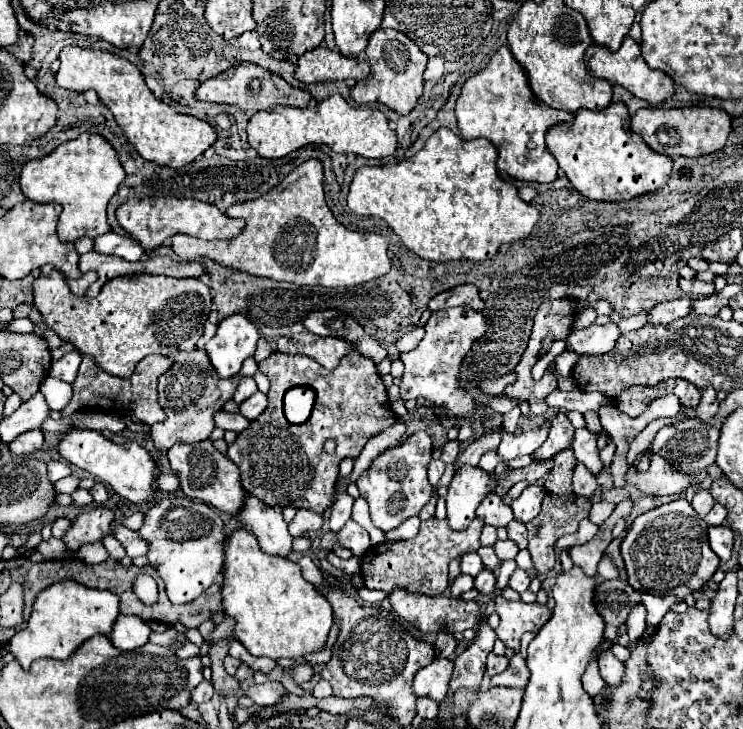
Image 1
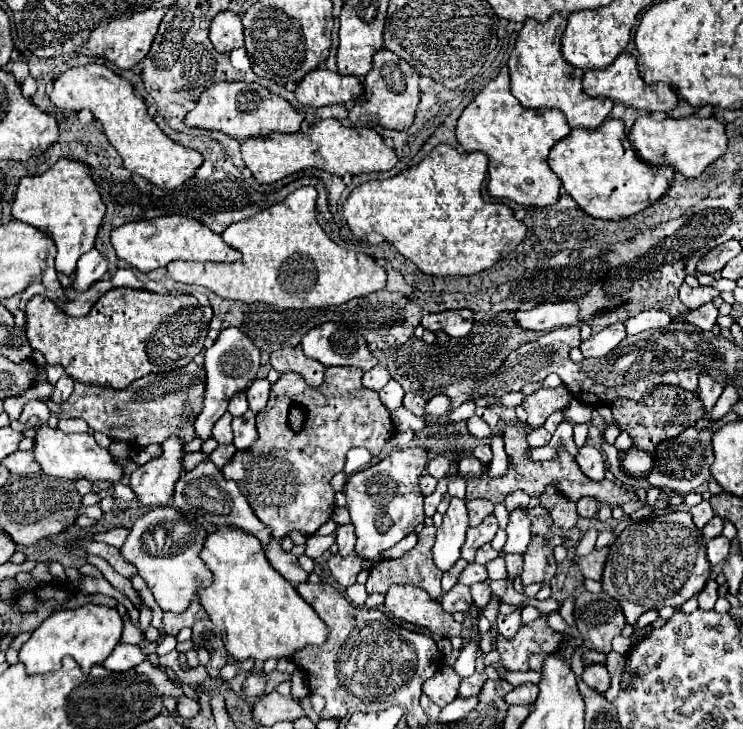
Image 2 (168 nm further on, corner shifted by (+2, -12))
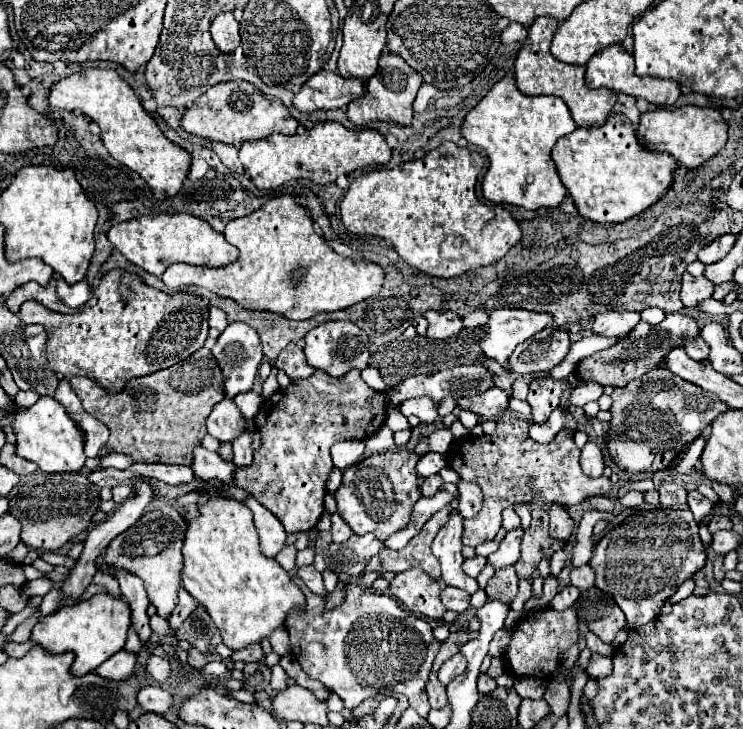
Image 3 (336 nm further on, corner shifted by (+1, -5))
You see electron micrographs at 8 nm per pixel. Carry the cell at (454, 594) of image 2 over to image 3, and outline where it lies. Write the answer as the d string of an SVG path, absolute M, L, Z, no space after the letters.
M444 587L440 591L440 599L442 599L442 605L446 609L452 609L456 613L462 613L468 609L470 605L470 595L462 589L454 589L454 587Z

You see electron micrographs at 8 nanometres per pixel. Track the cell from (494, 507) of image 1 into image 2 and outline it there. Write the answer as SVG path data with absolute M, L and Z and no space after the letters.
M471 500L471 502L467 502L467 510L469 510L471 526L479 526L487 516L493 514L493 502L489 502L489 500Z

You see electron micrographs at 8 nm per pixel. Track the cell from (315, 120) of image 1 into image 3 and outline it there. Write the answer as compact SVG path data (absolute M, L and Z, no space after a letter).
M318 123L304 135L270 135L258 141L246 141L246 145L240 147L240 161L244 169L250 173L250 179L258 189L276 189L288 181L294 179L308 179L318 185L334 183L338 175L348 175L356 169L362 169L366 165L386 165L390 161L390 147L386 145L384 137L376 129L346 129L340 123Z

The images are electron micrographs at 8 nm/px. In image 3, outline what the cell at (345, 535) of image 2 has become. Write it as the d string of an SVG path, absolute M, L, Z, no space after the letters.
M334 513L332 515L332 541L344 543L344 541L348 541L350 535L352 535L352 529L348 527L348 523L342 521L342 517L338 517L338 513Z

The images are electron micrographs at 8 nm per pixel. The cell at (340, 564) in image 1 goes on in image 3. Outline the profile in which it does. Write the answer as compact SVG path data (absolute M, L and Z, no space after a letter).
M352 535L346 543L332 543L328 557L336 571L358 577L366 569L368 561L382 549L382 541L378 541L374 535Z

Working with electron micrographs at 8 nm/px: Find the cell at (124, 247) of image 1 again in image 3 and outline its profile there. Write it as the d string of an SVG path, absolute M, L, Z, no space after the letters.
M58 279L56 281L56 295L66 307L74 309L74 307L82 307L88 301L90 291L88 291L86 281L80 281L78 285L66 285L64 279Z

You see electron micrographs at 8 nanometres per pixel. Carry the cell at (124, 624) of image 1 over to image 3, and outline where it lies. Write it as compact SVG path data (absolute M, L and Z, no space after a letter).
M122 651L122 653L116 653L114 657L110 657L110 661L104 661L96 669L96 673L108 681L126 681L132 675L134 665L136 665L136 655Z

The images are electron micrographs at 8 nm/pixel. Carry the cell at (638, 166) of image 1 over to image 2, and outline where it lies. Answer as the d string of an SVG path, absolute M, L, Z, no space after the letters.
M607 118L595 130L571 130L567 142L561 140L551 148L547 162L577 206L589 216L603 220L621 220L645 210L659 200L673 182L671 168L655 168L635 154L627 142L623 122L613 118Z

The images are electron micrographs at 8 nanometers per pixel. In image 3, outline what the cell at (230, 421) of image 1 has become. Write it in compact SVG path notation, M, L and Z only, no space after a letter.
M224 399L218 405L214 405L212 413L208 415L208 433L216 437L218 441L234 441L246 431L256 431L256 423L242 417L240 409L236 409L232 399Z

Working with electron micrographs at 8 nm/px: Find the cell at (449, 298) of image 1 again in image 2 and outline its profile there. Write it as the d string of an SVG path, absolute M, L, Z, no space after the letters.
M445 310L437 314L427 314L421 320L421 326L437 332L437 328L445 330L451 338L467 336L473 328L473 312L471 310Z

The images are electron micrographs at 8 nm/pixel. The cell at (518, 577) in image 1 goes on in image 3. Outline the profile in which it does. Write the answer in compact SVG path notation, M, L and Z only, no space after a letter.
M458 511L450 515L448 523L438 531L438 535L432 541L432 553L440 559L442 565L442 581L444 585L466 589L470 595L476 593L478 585L476 579L468 577L462 571L462 517L458 517Z

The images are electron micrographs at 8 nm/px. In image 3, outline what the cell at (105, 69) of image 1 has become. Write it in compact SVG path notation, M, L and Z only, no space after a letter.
M86 69L82 73L74 73L50 89L50 105L66 111L80 111L90 117L100 127L100 137L108 149L108 153L136 171L150 187L156 199L166 199L178 195L192 157L172 141L168 141L156 121L142 109L140 99L132 91L132 87L118 77L112 69Z

